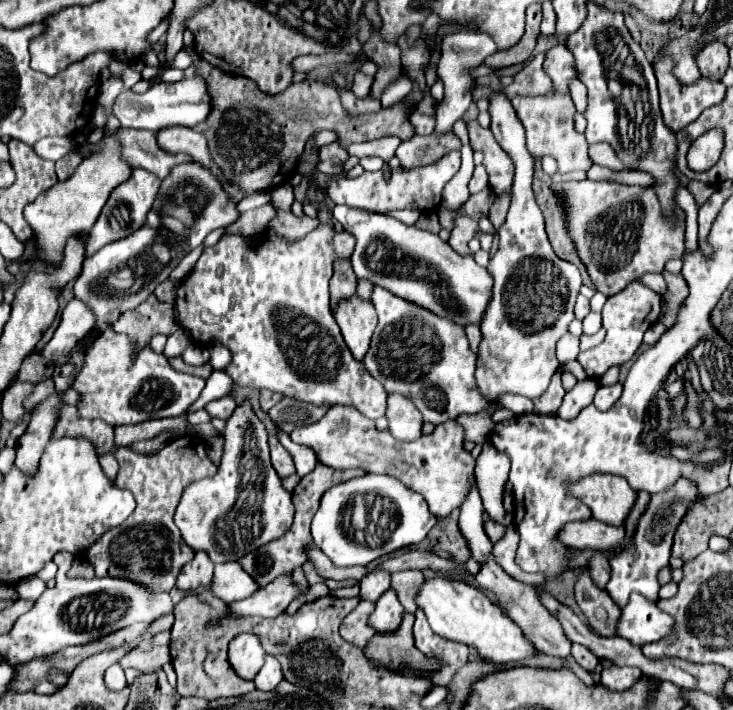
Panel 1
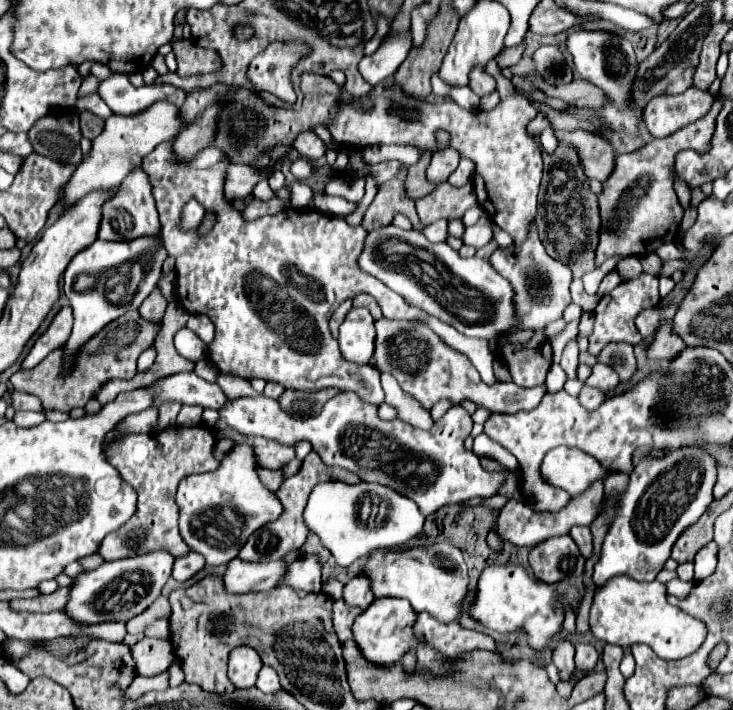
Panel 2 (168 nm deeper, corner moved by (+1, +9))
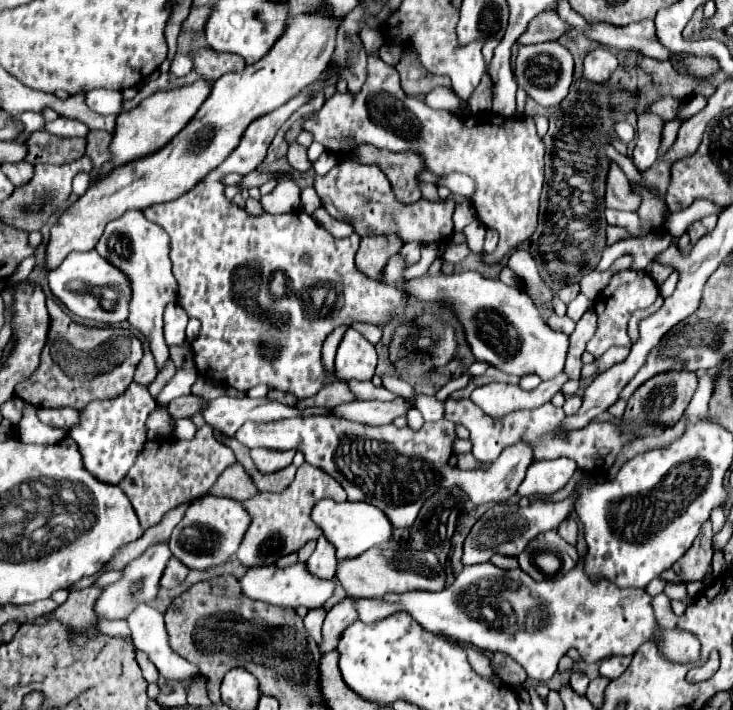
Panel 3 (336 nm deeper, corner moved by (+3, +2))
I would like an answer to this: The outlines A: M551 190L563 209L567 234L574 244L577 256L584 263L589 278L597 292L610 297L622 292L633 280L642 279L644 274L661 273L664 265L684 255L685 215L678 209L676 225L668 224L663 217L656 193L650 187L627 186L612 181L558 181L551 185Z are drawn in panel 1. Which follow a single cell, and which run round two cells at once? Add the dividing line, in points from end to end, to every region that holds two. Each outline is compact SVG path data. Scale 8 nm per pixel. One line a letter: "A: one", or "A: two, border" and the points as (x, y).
A: one

